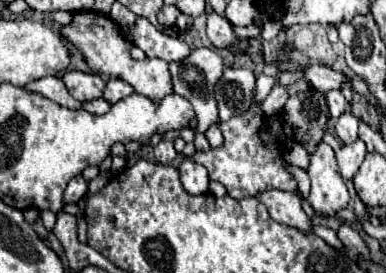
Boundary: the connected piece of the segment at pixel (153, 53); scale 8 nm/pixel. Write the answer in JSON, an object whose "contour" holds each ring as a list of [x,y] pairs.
{"contour":[[[142,16],[136,18],[134,26],[130,28],[130,34],[132,34],[134,44],[142,48],[148,58],[176,62],[176,60],[184,60],[184,56],[188,56],[190,52],[190,48],[180,38],[162,34],[150,20]]]}

